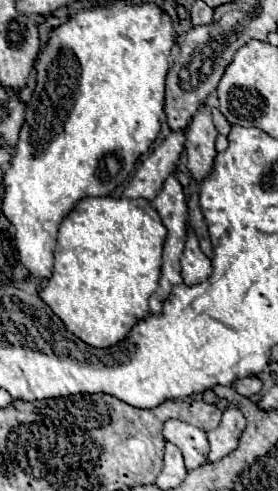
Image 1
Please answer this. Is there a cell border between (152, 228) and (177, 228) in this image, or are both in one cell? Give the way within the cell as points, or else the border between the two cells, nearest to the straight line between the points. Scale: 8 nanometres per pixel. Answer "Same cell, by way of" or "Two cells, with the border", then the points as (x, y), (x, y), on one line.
Two cells, with the border (149, 308), (149, 299), (156, 291), (159, 279), (161, 278), (163, 245), (167, 236), (166, 227), (162, 224), (156, 210), (152, 208), (150, 201)

